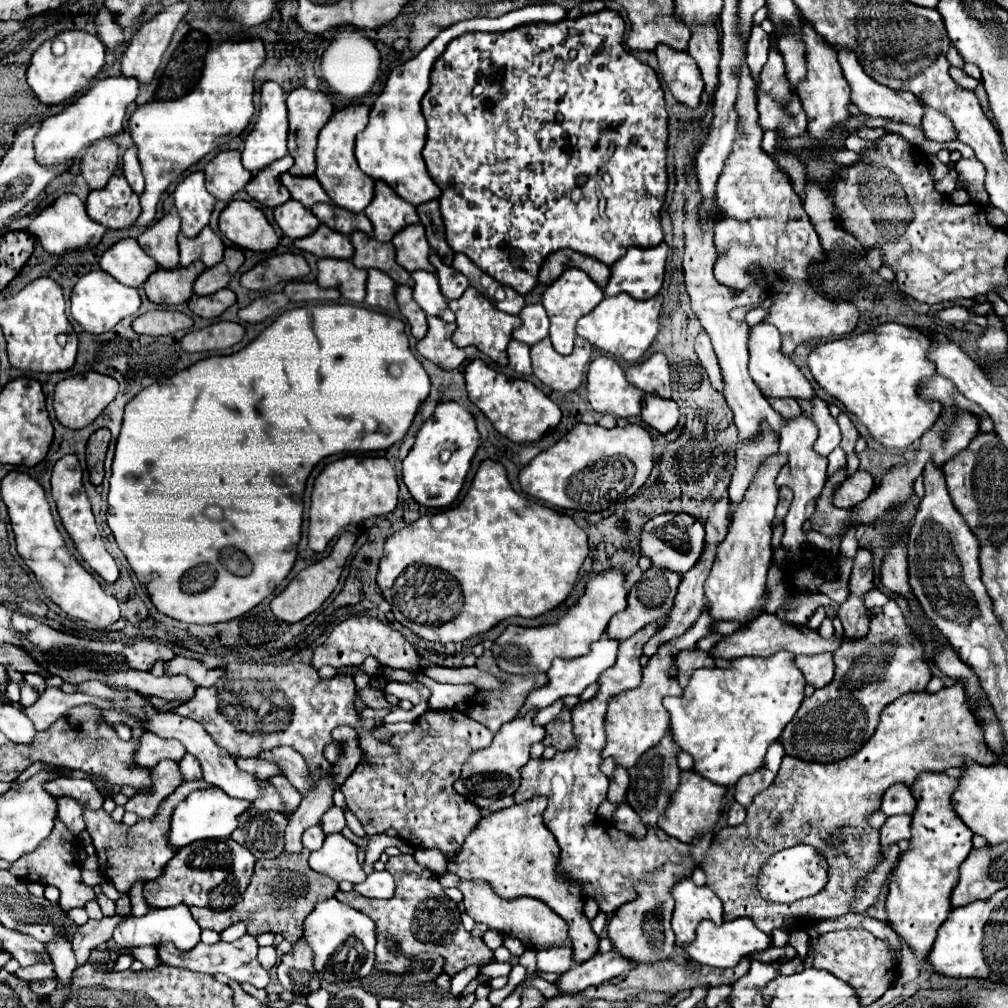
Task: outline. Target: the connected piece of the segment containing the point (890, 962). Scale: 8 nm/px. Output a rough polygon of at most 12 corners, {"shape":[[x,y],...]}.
{"shape":[[864,928],[822,934],[812,966],[854,986],[862,1006],[898,980]]}

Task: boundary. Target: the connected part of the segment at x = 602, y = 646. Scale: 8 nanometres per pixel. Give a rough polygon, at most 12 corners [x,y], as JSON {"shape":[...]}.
{"shape":[[602,636],[590,654],[556,660],[548,682],[528,694],[518,716],[564,696],[580,696],[616,662],[618,642]]}

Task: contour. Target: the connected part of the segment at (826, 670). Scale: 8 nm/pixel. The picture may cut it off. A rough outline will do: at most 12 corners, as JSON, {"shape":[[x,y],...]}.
{"shape":[[830,654],[796,656],[794,664],[814,688],[834,676]]}

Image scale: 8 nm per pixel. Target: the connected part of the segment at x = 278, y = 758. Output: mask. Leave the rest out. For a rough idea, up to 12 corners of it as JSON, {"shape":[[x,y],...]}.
{"shape":[[286,746],[262,752],[302,796],[316,780],[304,758]]}

